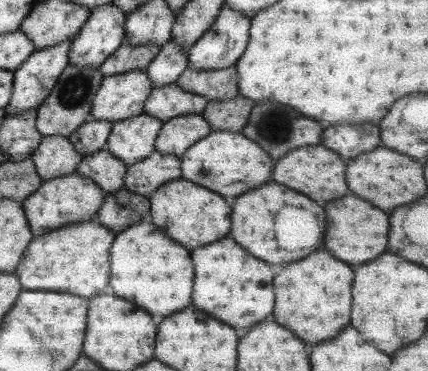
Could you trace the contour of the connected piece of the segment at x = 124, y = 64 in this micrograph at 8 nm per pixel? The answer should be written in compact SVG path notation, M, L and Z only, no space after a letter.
M123 41L97 68L102 77L114 76L131 70L145 70L153 57L159 51L157 44L142 44L132 46Z

